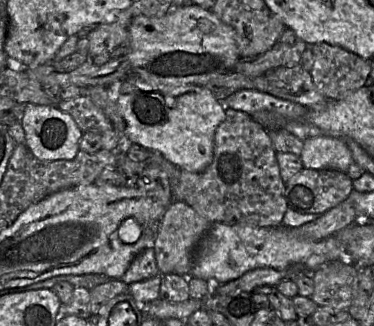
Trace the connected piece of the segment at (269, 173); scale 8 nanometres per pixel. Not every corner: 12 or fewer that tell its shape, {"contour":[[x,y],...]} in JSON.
{"contour":[[226,108],[210,165],[173,200],[210,223],[278,227],[288,209],[268,131]]}

